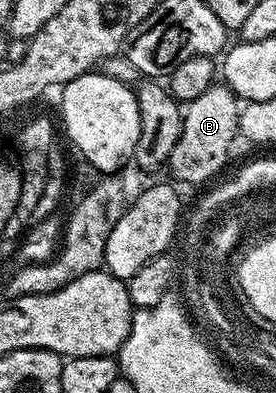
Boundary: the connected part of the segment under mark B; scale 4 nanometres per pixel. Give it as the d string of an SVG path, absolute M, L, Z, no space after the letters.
M214 83L203 95L184 106L179 143L175 143L175 151L171 151L167 162L167 170L174 177L172 180L182 181L185 185L212 182L212 177L228 163L233 140L238 140L238 137L239 98L228 85Z

